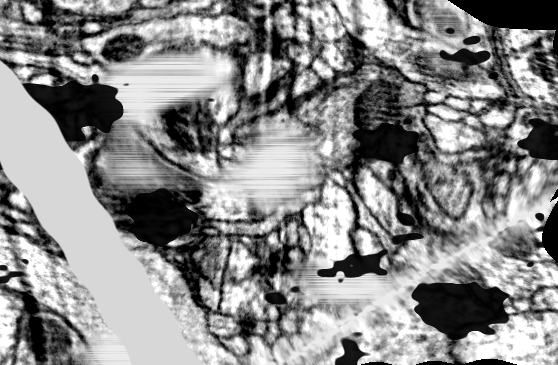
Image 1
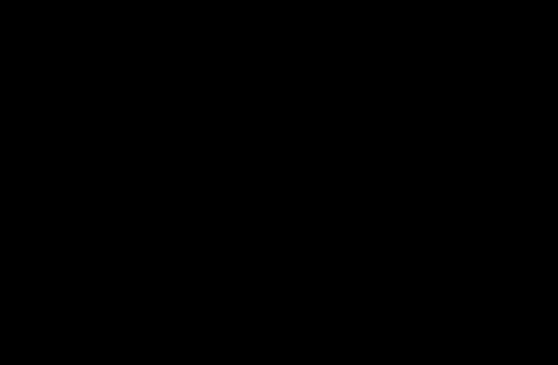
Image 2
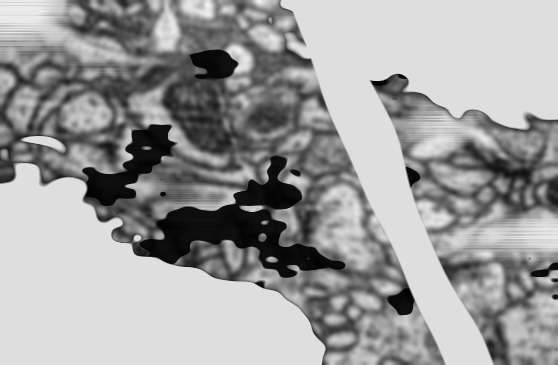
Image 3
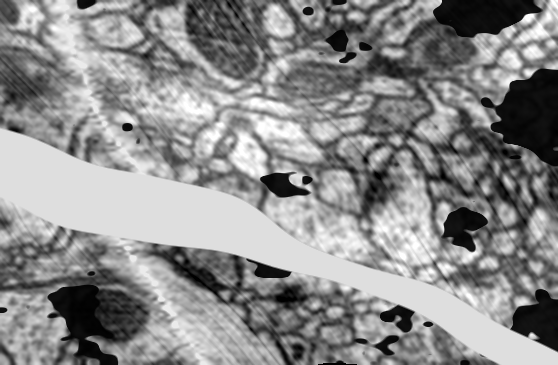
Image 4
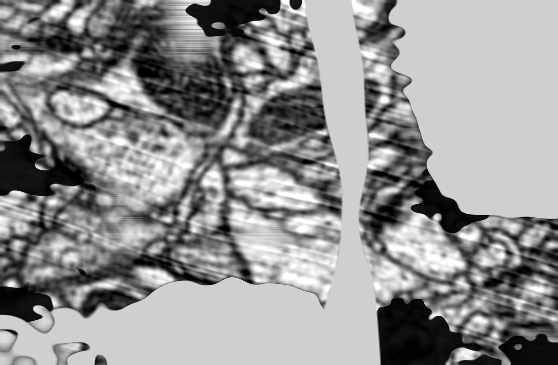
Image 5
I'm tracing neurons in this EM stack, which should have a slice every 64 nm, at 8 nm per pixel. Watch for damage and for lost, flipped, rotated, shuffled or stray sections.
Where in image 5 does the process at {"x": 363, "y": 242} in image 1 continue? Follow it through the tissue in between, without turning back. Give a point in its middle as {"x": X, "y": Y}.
{"x": 468, "y": 233}

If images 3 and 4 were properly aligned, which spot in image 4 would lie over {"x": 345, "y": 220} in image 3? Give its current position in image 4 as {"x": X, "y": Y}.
{"x": 410, "y": 201}

